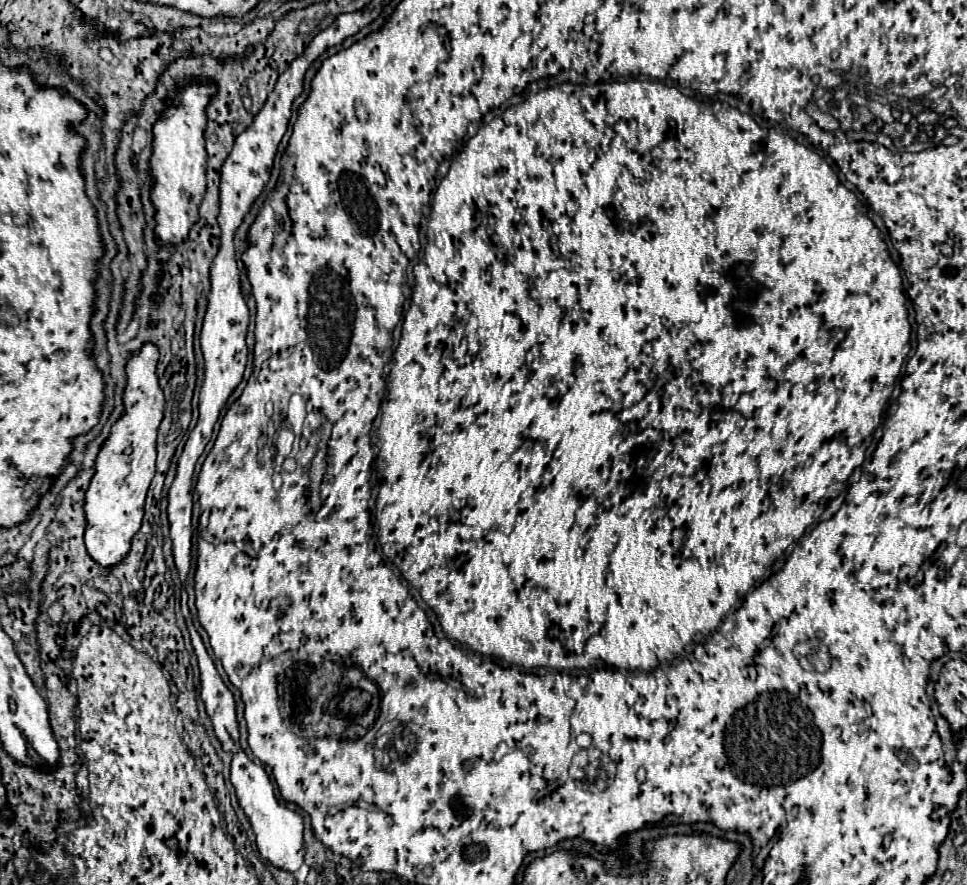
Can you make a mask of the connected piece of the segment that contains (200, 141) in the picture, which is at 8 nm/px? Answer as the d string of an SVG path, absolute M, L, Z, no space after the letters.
M189 85L179 91L175 105L163 113L163 119L155 123L153 133L153 155L151 155L151 173L155 177L155 187L151 201L157 209L157 241L159 243L179 243L187 237L191 225L199 219L197 207L205 191L205 107L213 95L209 85Z

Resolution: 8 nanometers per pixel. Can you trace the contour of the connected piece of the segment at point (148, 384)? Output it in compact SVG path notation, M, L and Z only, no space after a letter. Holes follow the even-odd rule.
M151 343L143 345L143 349L129 359L127 387L123 393L125 415L115 423L109 439L101 447L95 463L97 473L85 495L87 553L95 563L107 569L119 565L131 551L131 539L141 527L147 489L155 475L155 439L165 411L165 397L155 375L157 359L159 351ZM125 449L131 449L131 455L125 455Z

